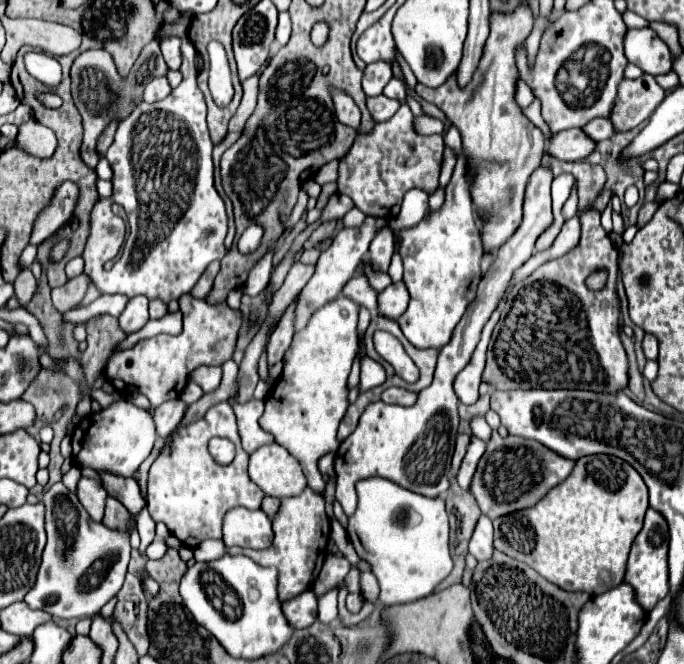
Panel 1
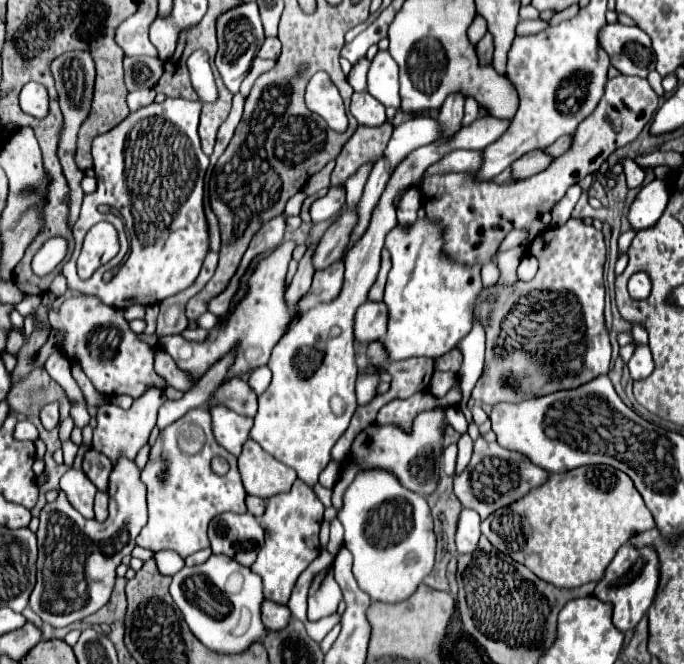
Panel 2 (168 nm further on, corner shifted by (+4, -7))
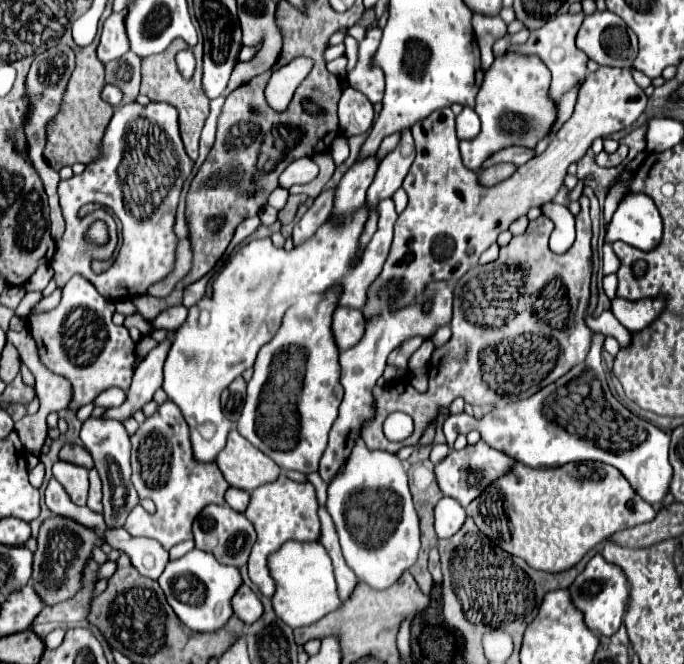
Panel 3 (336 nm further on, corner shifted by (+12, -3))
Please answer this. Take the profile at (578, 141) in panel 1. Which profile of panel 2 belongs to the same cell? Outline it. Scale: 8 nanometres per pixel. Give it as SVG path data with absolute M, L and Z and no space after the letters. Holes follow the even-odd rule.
M532 151L528 155L522 155L516 163L512 163L512 179L528 179L540 171L544 171L552 163L550 155L544 155L544 151Z

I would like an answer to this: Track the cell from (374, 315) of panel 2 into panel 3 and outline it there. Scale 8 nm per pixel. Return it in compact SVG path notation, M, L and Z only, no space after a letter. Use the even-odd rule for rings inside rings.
M338 307L334 311L334 339L336 345L340 345L340 351L346 351L348 347L356 345L360 337L366 331L366 317L358 309L350 307Z

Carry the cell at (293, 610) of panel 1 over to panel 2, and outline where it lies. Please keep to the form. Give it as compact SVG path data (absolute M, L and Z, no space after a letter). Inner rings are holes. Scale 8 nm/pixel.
M264 599L264 605L262 605L262 623L266 629L270 631L278 631L280 627L286 627L290 619L290 609L286 605L276 605L268 599Z

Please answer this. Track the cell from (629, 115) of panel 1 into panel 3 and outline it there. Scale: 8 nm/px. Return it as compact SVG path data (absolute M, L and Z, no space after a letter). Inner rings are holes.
M600 67L582 83L572 117L560 127L548 149L520 165L510 179L492 187L482 185L476 173L468 171L460 161L452 109L438 109L426 119L420 119L410 129L416 141L416 161L402 185L410 201L396 221L392 249L384 269L368 289L368 303L362 309L366 321L378 315L378 301L388 309L400 309L412 303L430 281L458 281L512 221L526 215L532 207L550 203L558 195L568 167L578 163L596 139L630 129L644 113L646 103L648 97L632 79L630 69Z

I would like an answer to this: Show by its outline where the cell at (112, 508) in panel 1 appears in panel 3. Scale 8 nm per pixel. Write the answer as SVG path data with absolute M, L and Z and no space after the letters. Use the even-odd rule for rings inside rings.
M90 471L90 495L88 495L88 507L96 513L102 513L102 485L98 473Z

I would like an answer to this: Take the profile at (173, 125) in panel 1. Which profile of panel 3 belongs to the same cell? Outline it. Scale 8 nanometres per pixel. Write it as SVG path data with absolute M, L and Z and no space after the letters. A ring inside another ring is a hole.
M128 103L120 109L116 109L102 141L100 141L100 155L90 163L82 175L74 175L68 181L62 181L58 187L60 195L60 207L66 219L66 231L62 239L56 243L56 253L52 257L52 269L54 269L54 281L58 289L62 289L72 275L82 273L98 291L104 295L108 301L118 301L118 295L122 299L134 299L136 295L144 295L148 287L154 283L164 281L176 263L176 249L178 249L178 237L174 233L174 219L176 219L176 209L180 201L180 193L184 187L184 181L190 177L194 167L194 161L188 157L182 137L180 137L180 123L178 123L178 109L172 107L170 103ZM86 203L100 203L122 221L124 229L124 243L118 251L118 257L114 259L112 267L100 275L94 275L90 269L92 257L88 261L88 253L84 251L84 239L82 233L86 229L86 217L76 217L78 209Z

